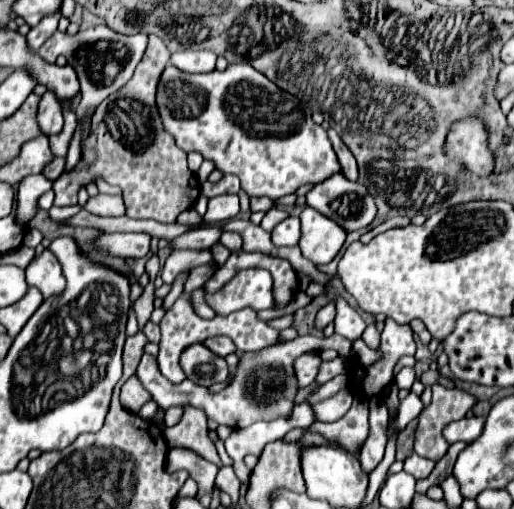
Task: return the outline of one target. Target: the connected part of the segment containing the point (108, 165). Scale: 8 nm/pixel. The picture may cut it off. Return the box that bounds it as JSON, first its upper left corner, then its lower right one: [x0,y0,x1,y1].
[53,35,199,223]

